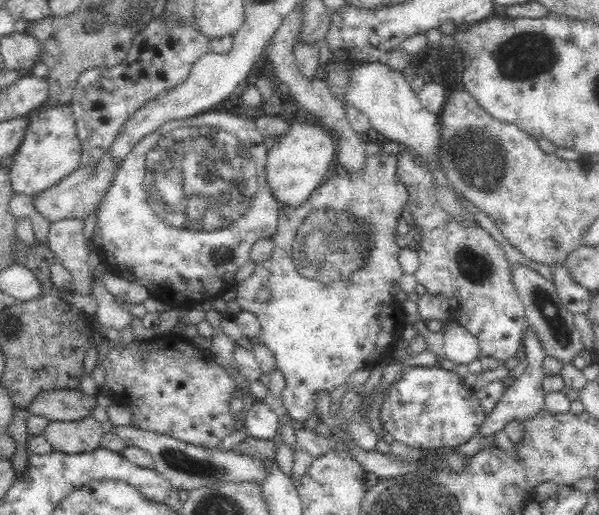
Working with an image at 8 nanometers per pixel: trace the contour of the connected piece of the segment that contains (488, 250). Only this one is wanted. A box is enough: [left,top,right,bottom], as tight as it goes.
[397,154,529,363]

